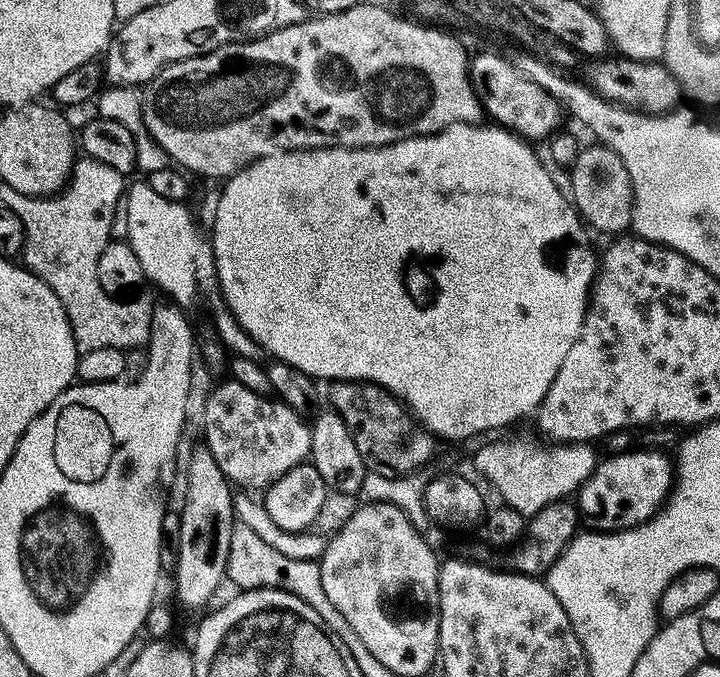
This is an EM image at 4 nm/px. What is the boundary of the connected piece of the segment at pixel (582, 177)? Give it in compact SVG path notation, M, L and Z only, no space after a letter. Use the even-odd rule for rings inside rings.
M603 146L595 147L585 147L571 166L570 199L585 225L593 233L605 232L606 235L612 236L611 238L616 238L627 233L632 227L632 215L636 209L634 186L630 178L630 170L626 170L622 158L618 158L614 150Z

